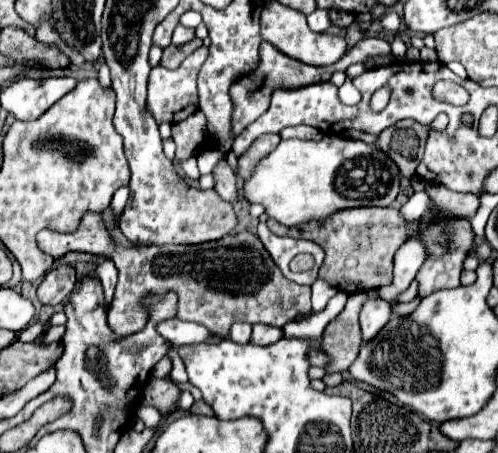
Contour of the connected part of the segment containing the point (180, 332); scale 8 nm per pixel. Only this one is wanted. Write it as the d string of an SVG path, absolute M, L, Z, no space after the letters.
M171 320L169 324L161 324L159 332L165 332L165 336L169 336L169 340L173 340L175 346L199 344L199 342L205 342L207 338L215 336L205 326L195 324L195 322L185 322L185 320Z

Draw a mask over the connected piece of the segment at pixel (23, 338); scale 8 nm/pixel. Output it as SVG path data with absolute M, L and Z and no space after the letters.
M36 322L32 325L27 326L24 330L19 332L17 339L21 342L34 342L35 339L38 339L43 336L45 333L46 323Z

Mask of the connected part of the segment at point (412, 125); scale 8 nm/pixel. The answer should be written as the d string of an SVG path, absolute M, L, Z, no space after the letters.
M439 114L431 126L423 126L415 120L399 120L397 124L383 130L375 142L377 150L383 150L389 154L401 176L411 178L415 174L417 162L423 158L423 146L427 142L427 136L431 130L445 130L449 118L447 114Z

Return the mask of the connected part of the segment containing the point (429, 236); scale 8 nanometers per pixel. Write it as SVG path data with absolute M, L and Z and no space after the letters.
M441 216L441 218L431 218L427 224L421 228L421 242L427 250L427 260L417 272L417 282L419 282L419 298L429 296L437 290L443 288L457 288L459 286L459 274L463 270L463 262L473 250L473 240L475 232L471 228L471 222L467 218L453 218L453 216Z

